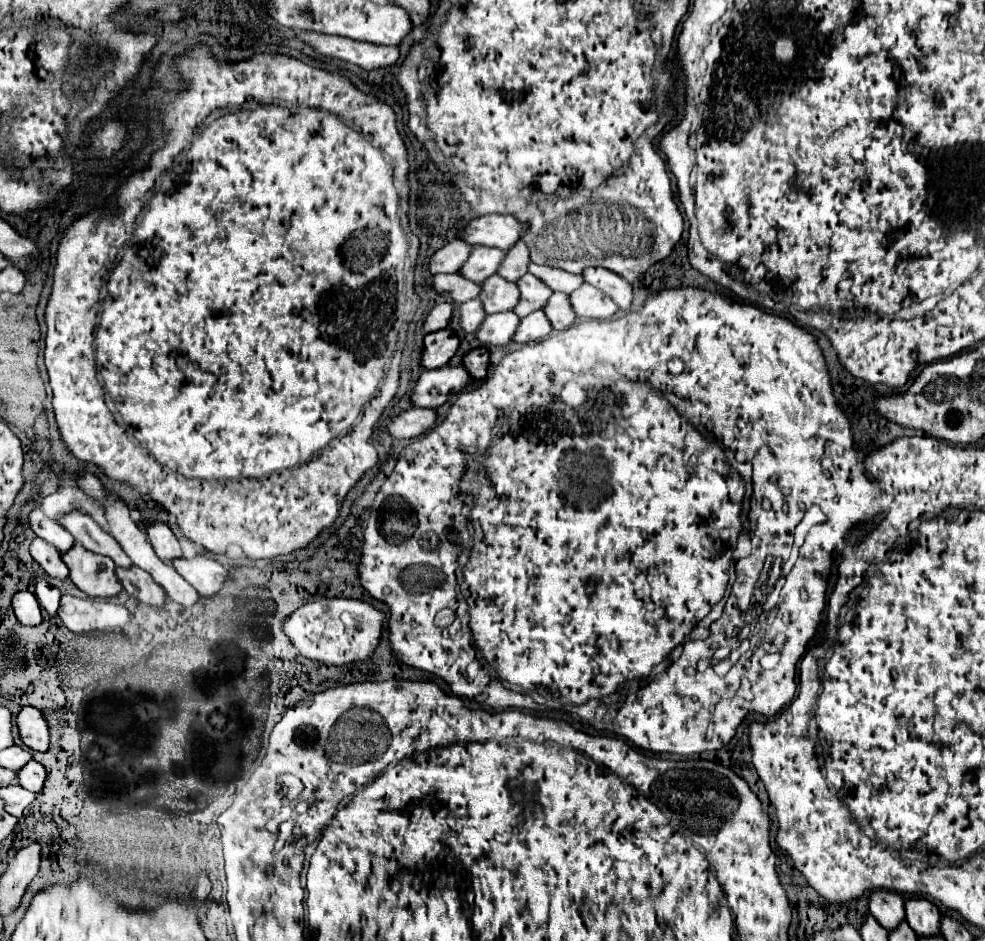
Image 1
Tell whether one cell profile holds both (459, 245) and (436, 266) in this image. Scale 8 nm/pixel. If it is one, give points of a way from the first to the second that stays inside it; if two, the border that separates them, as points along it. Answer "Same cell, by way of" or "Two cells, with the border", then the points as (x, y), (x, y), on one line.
Same cell, by way of (440, 269)

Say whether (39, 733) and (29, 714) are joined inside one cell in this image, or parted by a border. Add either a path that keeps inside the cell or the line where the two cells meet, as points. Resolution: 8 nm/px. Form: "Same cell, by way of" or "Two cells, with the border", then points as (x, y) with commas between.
Same cell, by way of (33, 724)

